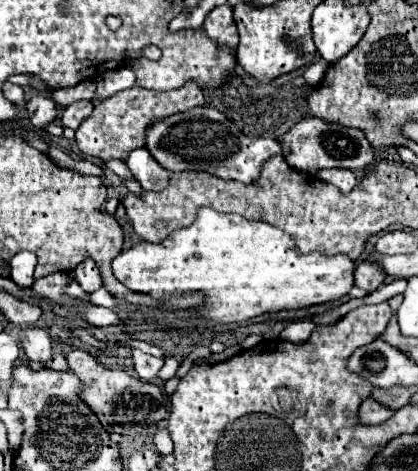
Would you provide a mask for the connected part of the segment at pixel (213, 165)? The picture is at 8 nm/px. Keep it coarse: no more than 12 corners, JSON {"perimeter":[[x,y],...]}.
{"perimeter":[[195,107],[147,129],[169,171],[253,183],[281,153],[221,111]]}

